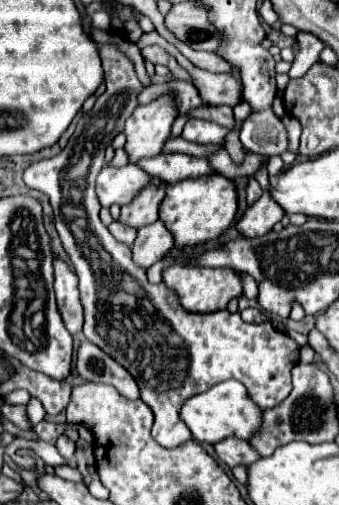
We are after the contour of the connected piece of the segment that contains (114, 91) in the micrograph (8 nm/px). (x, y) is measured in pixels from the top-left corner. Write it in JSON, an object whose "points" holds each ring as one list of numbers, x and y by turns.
{"points":[[108,44,100,46,100,58,102,58,102,68,106,76,106,92,98,96,94,108,78,120,74,134,70,136,66,148,60,154,34,162,26,168,24,184,28,188,34,188,46,194,52,204,56,230,80,278,80,296,82,296,82,306,84,306,84,336,92,344,100,346,108,356,112,356,120,366,124,366,134,376,134,380,138,382,142,400,154,410,154,416,156,416,152,436,158,440,158,444,166,448,176,448,180,446,180,442,186,442,192,438,188,426,178,418,180,406,184,404,186,398,200,394,202,390,208,390,214,384,220,384,230,378,240,380,246,386,248,396,260,406,260,410,278,406,292,390,290,370,298,362,300,346,290,336,274,330,270,320,262,324,248,324,240,318,238,312,230,314,228,310,220,310,220,312,196,314,196,312,184,310,184,306,180,306,180,300,176,298,176,294,172,294,172,290,168,290,168,286,148,282,146,268,138,266,132,260,130,246,118,242,108,232,108,228,102,224,102,220,98,218,100,202,94,192,96,176,100,168,104,166,106,146,110,146,114,136,124,130,124,122,138,106,136,96,140,94,142,84,136,78,134,64,116,46,108,46]]}

